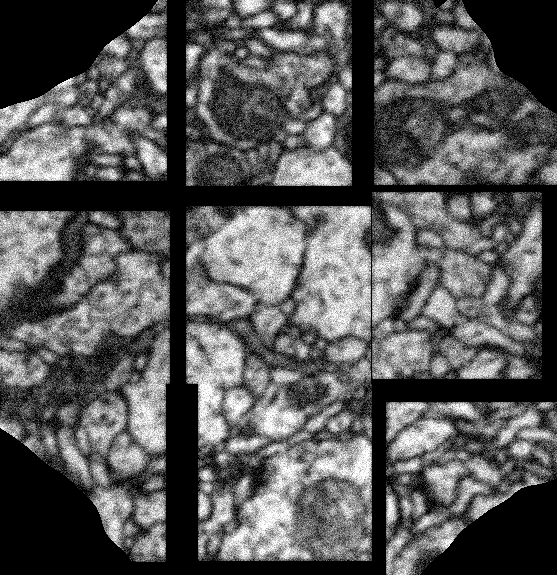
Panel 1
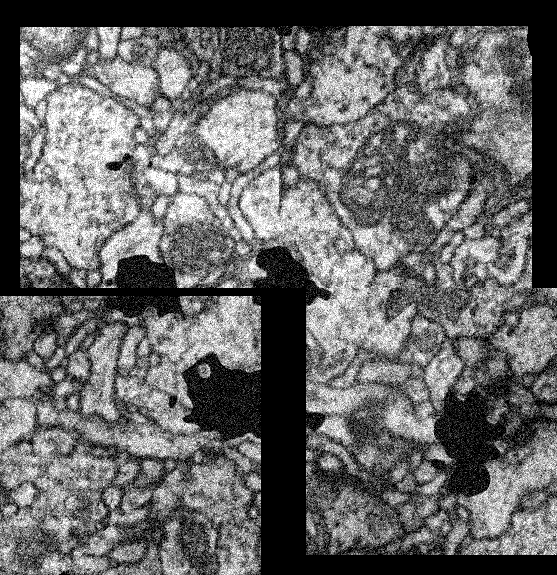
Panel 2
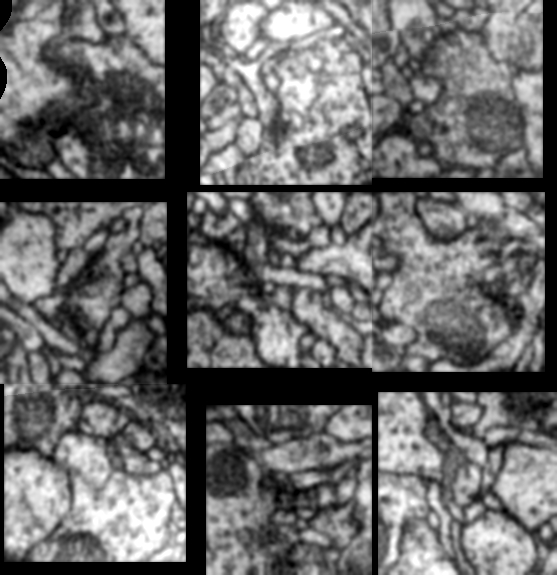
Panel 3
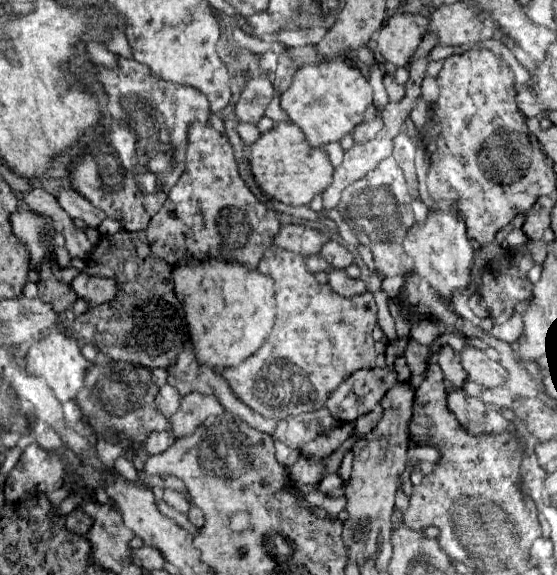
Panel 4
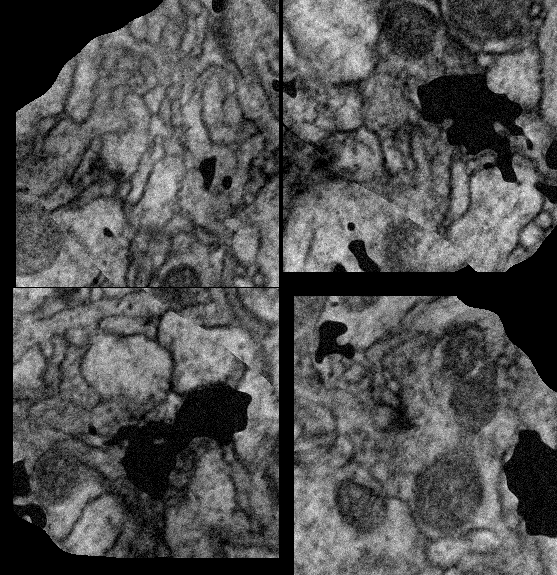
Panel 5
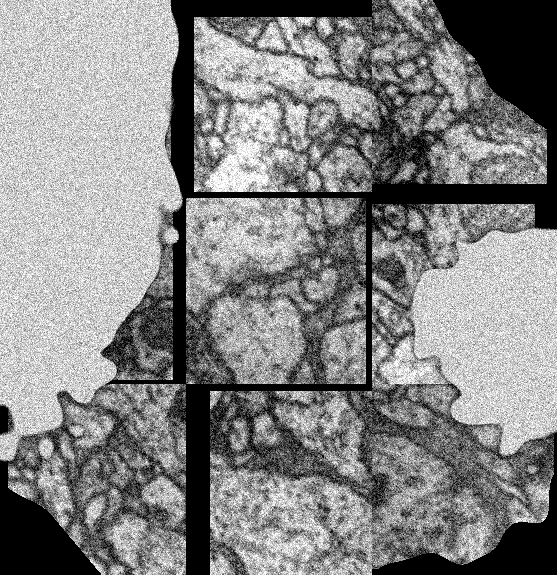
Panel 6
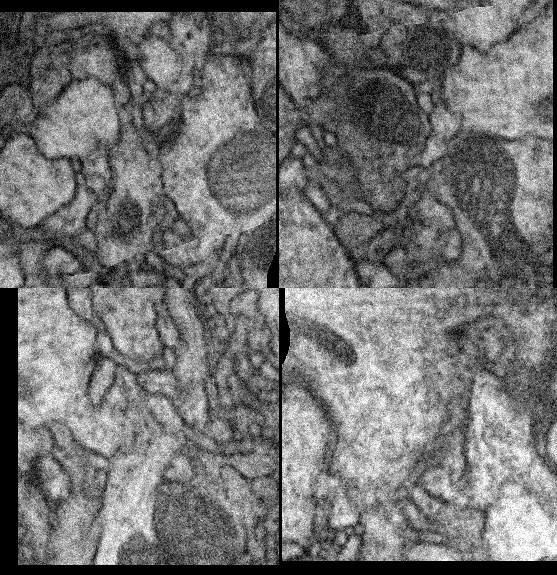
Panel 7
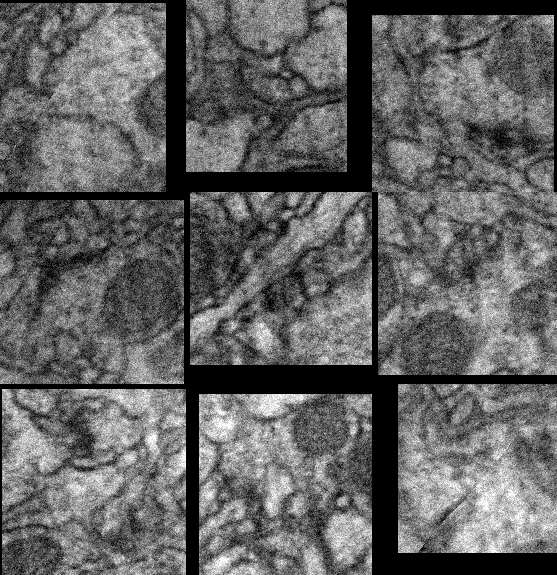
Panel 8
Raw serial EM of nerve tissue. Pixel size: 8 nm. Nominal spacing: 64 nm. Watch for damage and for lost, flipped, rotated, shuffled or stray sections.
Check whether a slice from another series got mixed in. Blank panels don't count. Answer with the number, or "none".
none

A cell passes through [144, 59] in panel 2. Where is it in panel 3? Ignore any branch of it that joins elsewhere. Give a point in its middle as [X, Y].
[272, 0]

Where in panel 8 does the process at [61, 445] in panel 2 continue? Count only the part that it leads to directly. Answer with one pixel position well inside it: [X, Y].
[22, 307]

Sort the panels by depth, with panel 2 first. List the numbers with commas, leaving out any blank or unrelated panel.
2, 3, 4, 8, 5, 1, 7, 6

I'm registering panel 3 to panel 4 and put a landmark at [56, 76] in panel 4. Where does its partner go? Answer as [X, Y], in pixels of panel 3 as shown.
[53, 59]

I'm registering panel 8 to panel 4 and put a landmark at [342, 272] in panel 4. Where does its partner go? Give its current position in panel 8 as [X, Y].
[68, 19]

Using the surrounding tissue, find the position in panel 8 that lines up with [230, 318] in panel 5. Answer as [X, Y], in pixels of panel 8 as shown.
[9, 48]

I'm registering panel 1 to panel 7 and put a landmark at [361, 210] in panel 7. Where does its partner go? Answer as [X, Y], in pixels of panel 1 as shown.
[318, 38]

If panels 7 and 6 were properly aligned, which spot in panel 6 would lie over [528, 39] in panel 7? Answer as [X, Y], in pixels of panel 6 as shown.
[246, 272]

